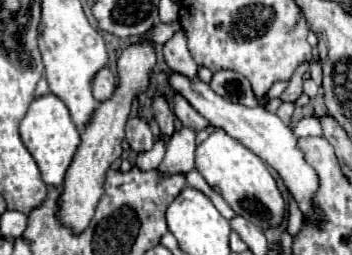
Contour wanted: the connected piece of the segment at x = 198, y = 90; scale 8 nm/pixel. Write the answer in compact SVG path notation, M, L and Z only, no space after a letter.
M171 72L167 76L169 84L173 90L177 90L203 118L207 118L213 126L225 130L231 138L239 140L241 144L245 144L251 152L255 152L263 162L267 162L271 168L277 170L277 174L283 178L285 186L289 188L289 192L295 196L295 200L299 202L299 208L303 212L305 218L313 218L313 208L311 208L311 196L317 190L317 174L315 170L305 162L301 150L297 148L297 138L293 136L291 128L285 126L273 112L267 112L265 108L257 106L257 108L247 108L241 106L239 102L229 102L227 98L221 98L221 94L213 92L209 84L205 84L199 78L187 78L183 74Z

